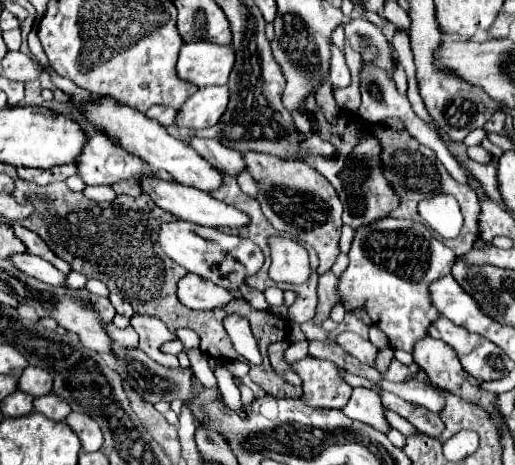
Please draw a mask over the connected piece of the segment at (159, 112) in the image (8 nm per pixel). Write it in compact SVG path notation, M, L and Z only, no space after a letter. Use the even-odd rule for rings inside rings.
M154 105L146 112L146 116L157 120L163 126L167 126L174 123L176 113L177 111L171 107Z

